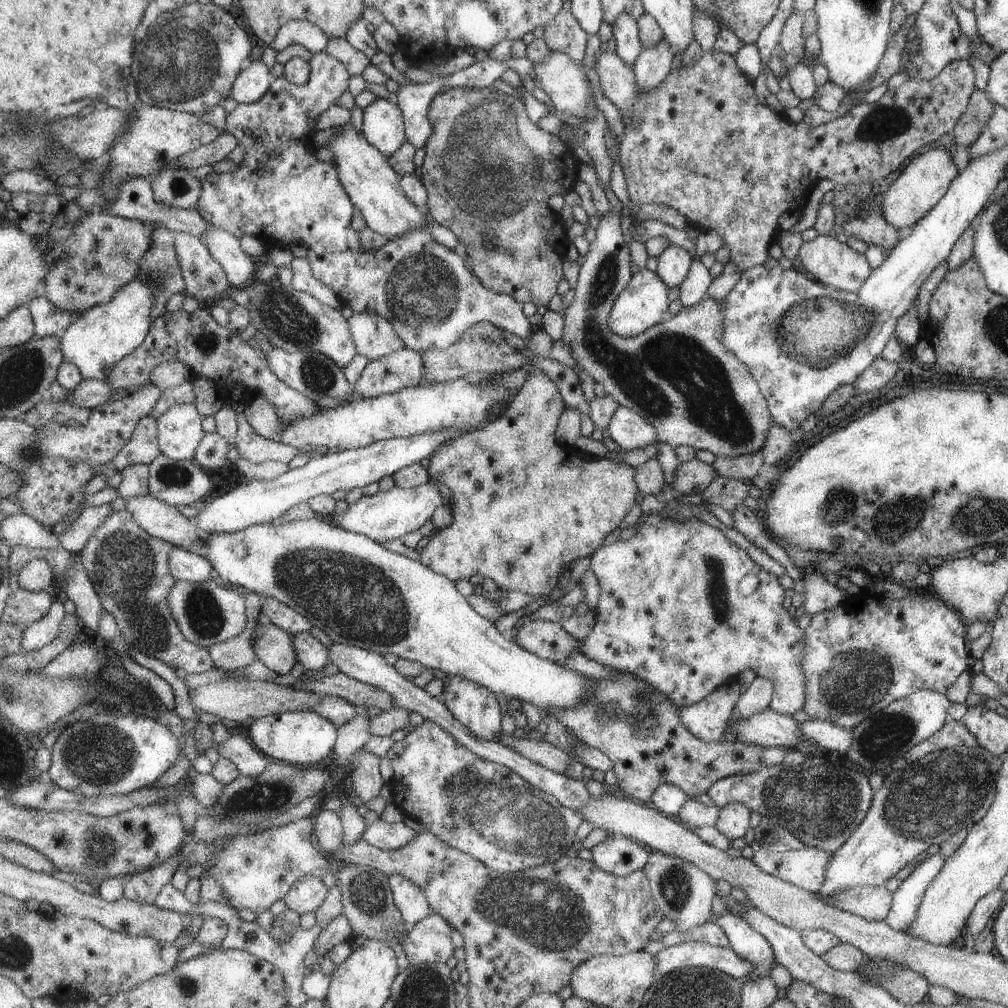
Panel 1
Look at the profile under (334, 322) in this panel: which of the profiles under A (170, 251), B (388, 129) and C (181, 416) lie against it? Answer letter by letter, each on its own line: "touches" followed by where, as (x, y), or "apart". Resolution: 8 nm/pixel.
A: apart
B: apart
C: apart

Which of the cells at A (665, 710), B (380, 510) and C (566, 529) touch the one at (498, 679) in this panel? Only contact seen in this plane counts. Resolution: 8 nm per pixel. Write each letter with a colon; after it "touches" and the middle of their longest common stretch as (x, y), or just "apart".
A: touches (577, 703)
B: touches (354, 531)
C: touches (436, 571)

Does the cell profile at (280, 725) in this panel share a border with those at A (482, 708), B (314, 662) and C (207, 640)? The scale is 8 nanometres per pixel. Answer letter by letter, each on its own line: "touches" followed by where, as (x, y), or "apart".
A: apart
B: apart
C: apart

